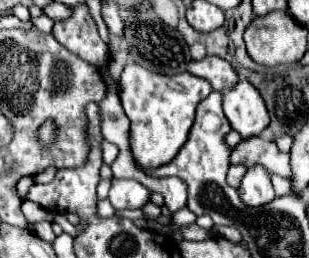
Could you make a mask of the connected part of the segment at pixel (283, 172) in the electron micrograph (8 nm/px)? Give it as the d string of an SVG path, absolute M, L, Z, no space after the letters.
M259 136L241 140L239 146L231 152L231 164L243 164L251 168L253 164L265 166L271 174L279 174L285 178L291 176L290 154L279 152L275 142L267 142Z

